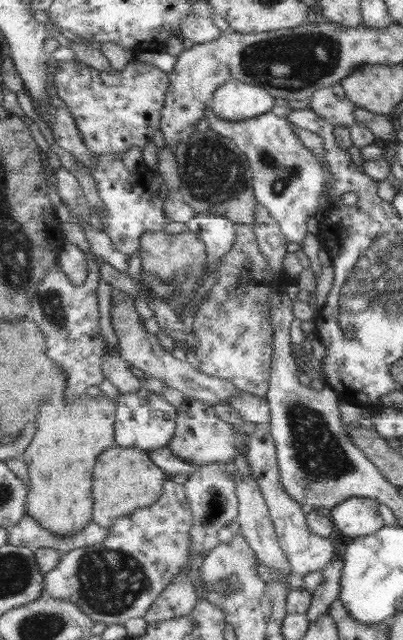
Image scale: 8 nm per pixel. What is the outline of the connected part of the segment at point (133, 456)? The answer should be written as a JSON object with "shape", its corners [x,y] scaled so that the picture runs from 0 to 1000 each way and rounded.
{"shape":[[[295,697],[268,702],[233,731],[233,814],[270,827],[295,808],[320,808],[342,795],[385,789],[402,778],[414,742],[377,720],[370,705]]]}

